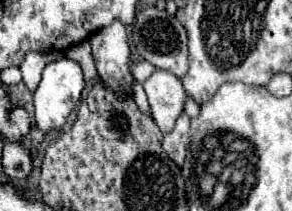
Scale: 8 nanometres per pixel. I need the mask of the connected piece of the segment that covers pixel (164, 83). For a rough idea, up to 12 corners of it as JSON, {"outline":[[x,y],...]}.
{"outline":[[167,70],[145,80],[155,124],[173,130],[187,100],[181,80]]}

